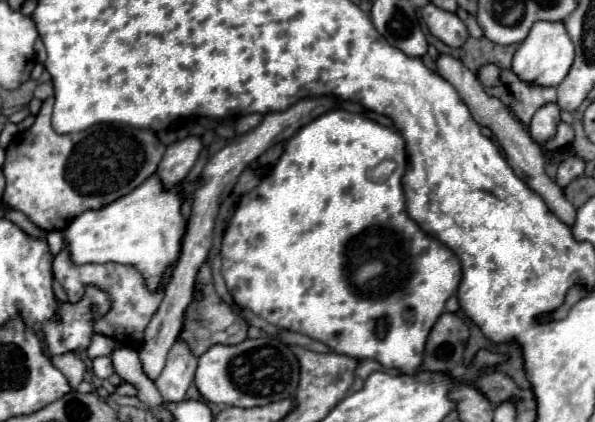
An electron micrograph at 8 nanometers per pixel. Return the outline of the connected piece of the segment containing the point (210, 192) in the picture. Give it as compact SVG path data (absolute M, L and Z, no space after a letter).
M318 96L318 98L302 98L300 102L296 102L294 106L290 106L284 112L272 112L266 114L262 124L258 124L256 128L252 128L246 134L240 134L236 138L232 138L224 148L220 148L206 164L204 172L200 174L202 186L196 190L194 198L192 198L192 216L188 222L188 232L186 238L182 242L182 256L172 272L172 278L164 290L164 298L160 308L156 310L154 318L150 320L150 324L144 330L144 342L140 348L140 362L144 366L144 372L156 380L160 376L160 372L164 370L166 364L166 354L170 350L170 346L174 344L174 340L178 338L180 330L182 330L182 322L184 322L184 312L188 308L188 304L192 302L194 296L194 286L196 286L196 274L200 270L200 266L208 260L208 250L212 246L212 228L214 228L214 220L218 216L220 204L232 194L240 174L262 154L266 152L270 146L278 144L278 142L286 142L288 138L292 138L302 126L306 126L310 120L314 120L316 116L324 114L326 110L332 110L336 104L336 100L332 96Z

